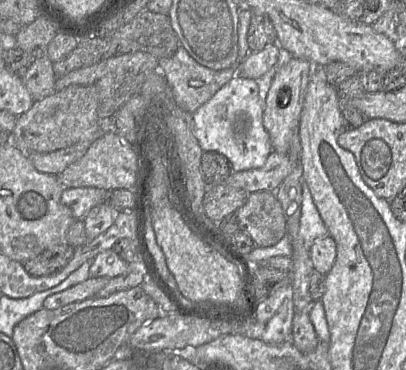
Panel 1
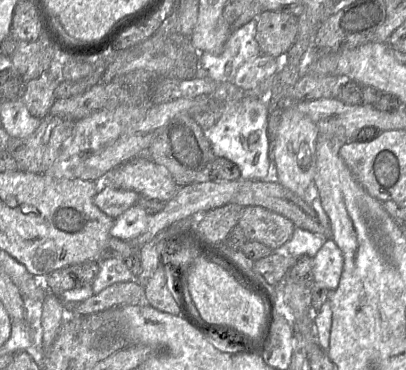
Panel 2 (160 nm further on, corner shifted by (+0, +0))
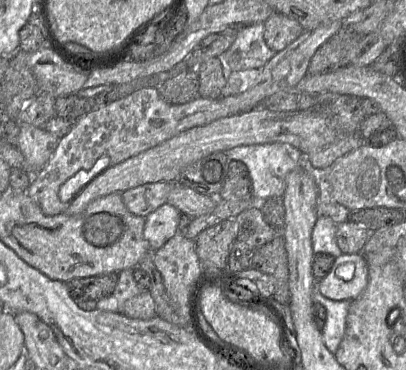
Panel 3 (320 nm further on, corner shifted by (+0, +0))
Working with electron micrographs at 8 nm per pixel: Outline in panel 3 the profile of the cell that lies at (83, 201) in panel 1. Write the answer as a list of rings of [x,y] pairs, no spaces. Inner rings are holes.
[[[156,182],[140,185],[121,193],[124,205],[132,214],[146,217],[167,203],[170,190],[176,182]]]

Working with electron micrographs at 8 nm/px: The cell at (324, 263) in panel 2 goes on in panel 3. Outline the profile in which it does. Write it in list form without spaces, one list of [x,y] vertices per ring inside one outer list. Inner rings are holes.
[[[344,254],[335,257],[329,273],[316,281],[320,293],[335,301],[353,301],[368,284],[369,264],[363,254]]]

